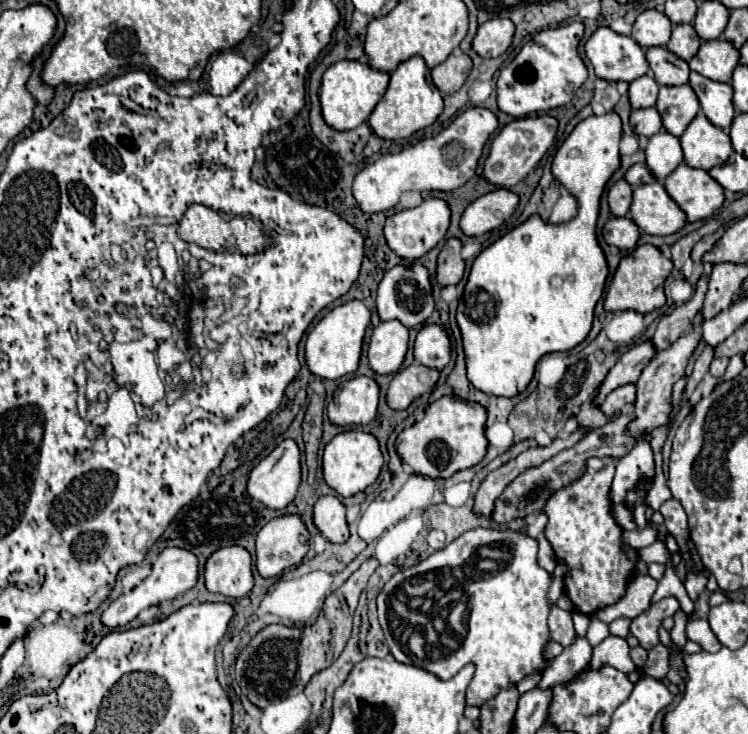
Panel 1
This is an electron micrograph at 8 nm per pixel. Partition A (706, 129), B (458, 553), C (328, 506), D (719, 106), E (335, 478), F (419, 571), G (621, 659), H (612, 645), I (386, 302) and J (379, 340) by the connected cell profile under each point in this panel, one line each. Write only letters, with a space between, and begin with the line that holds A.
A
B F
C
D
E
G H
I
J

